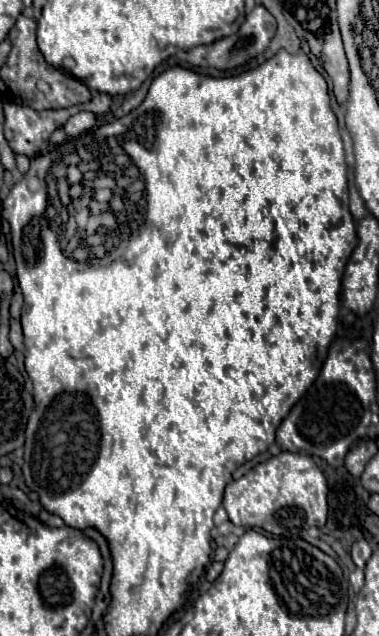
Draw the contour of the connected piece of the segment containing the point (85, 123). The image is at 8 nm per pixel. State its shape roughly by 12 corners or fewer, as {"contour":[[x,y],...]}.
{"contour":[[79,111],[65,123],[67,135],[79,137],[95,125],[95,113]]}

